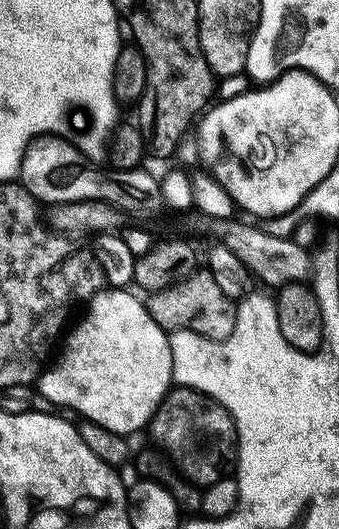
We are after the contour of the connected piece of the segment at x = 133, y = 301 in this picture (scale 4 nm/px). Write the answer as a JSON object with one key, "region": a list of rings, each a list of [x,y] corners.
{"region":[[[103,288],[89,299],[88,305],[85,307],[86,315],[79,320],[74,326],[74,331],[70,335],[65,335],[64,341],[61,343],[62,355],[58,359],[55,357],[50,365],[47,365],[39,374],[36,383],[36,389],[43,399],[46,398],[54,406],[67,406],[70,410],[75,410],[76,413],[82,414],[81,416],[87,422],[95,422],[100,424],[104,428],[108,428],[108,432],[116,432],[123,436],[131,436],[138,429],[149,427],[151,418],[154,417],[154,413],[158,410],[158,405],[162,403],[163,398],[170,393],[172,389],[172,379],[174,378],[174,347],[172,345],[172,338],[167,331],[163,330],[160,324],[156,324],[156,320],[152,320],[150,311],[146,309],[145,301],[140,297],[137,298],[134,294],[129,294],[131,291],[126,288]]]}

